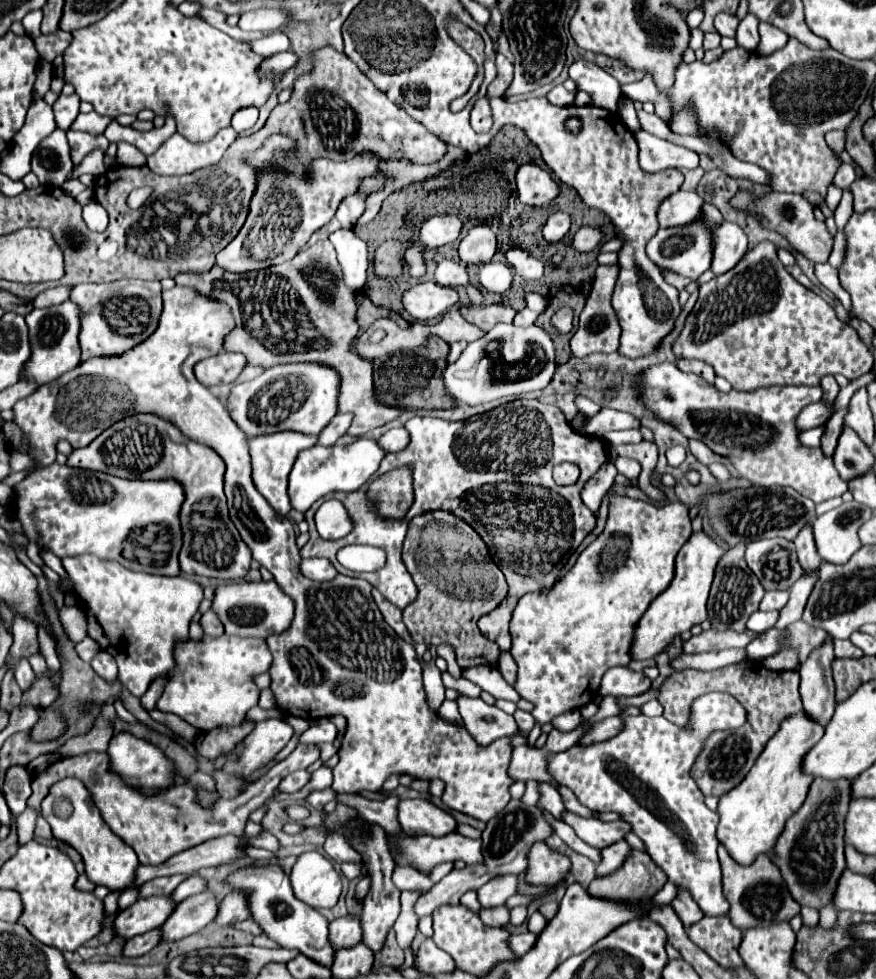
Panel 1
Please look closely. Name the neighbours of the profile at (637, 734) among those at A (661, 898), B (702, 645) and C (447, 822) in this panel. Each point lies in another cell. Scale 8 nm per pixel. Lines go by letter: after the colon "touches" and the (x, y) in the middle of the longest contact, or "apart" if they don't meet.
A: touches (674, 883)
B: apart
C: apart

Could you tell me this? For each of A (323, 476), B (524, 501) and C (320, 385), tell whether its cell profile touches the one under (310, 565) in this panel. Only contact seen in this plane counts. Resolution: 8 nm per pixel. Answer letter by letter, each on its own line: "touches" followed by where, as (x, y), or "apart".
A: apart
B: touches (325, 558)
C: apart

